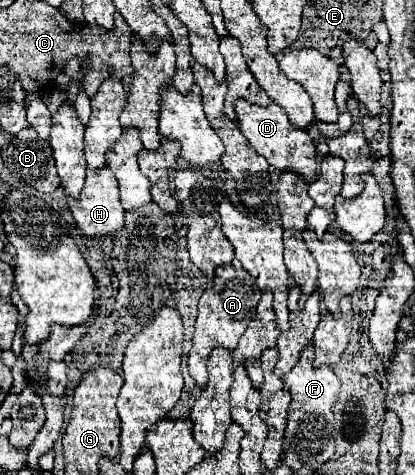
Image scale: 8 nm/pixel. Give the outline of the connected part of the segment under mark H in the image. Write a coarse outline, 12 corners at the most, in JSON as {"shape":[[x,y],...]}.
{"shape":[[108,167],[88,173],[70,211],[82,235],[124,227],[118,183]]}

